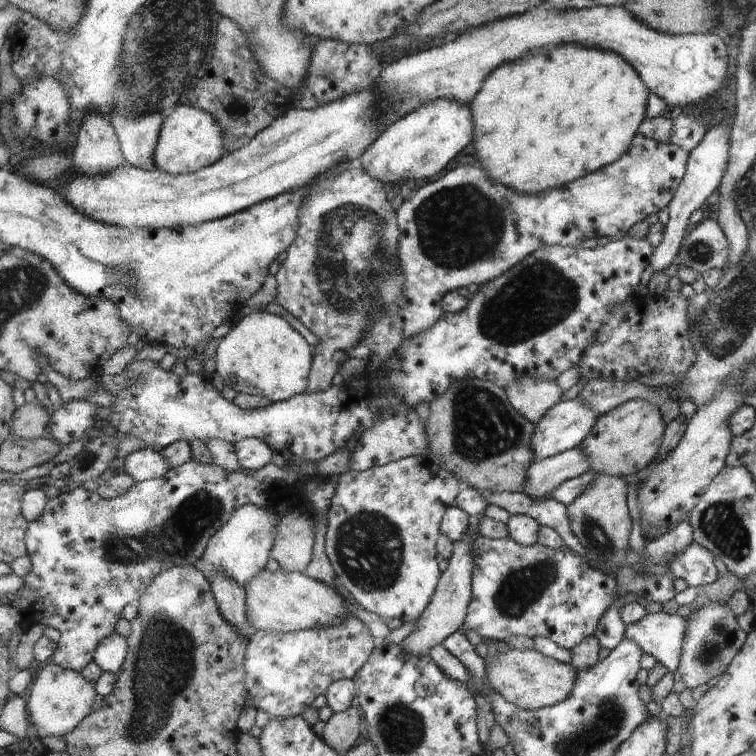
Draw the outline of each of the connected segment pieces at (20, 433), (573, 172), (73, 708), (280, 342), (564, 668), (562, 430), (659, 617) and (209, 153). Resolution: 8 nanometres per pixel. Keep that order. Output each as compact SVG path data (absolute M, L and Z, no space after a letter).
M25 404L16 412L13 435L27 439L42 439L49 424L48 407Z
M564 44L546 52L542 50L534 56L524 57L524 60L515 60L514 63L503 64L498 70L494 70L487 76L483 83L482 90L475 96L471 103L471 111L474 113L475 136L472 140L476 149L477 163L484 172L488 173L493 181L507 185L508 188L516 189L520 194L540 194L540 192L551 191L552 188L564 188L574 183L576 179L590 175L599 168L607 167L615 163L622 155L626 155L632 139L639 132L644 116L647 116L647 103L650 101L650 90L644 86L643 79L632 68L624 57L600 49L592 49L578 44Z
M56 663L48 664L35 678L26 709L31 719L30 730L34 730L40 739L63 736L74 731L91 714L94 701L99 699L95 684L88 681L81 672L62 668Z
M261 310L241 316L233 324L218 344L215 361L215 371L224 386L238 393L268 398L274 403L292 399L307 390L306 376L312 370L312 350L284 318Z
M510 647L508 651L497 651L485 667L486 683L490 688L512 706L528 711L554 706L560 700L567 699L575 688L576 668L571 663L561 663L552 657L546 657L535 648L524 650Z
M578 398L560 401L535 425L535 432L532 435L531 442L535 451L535 459L556 456L559 452L572 450L580 446L584 438L590 434L596 419L596 414L588 406L584 406Z
M662 611L647 613L638 622L625 625L624 636L639 644L646 654L654 656L673 673L678 670L686 630L687 617Z
M176 106L166 120L163 130L159 132L159 140L155 146L155 168L177 174L192 174L210 167L222 159L224 139L222 125L212 116L193 106Z

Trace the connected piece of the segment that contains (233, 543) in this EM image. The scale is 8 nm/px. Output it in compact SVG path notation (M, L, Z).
M245 504L236 510L231 519L215 532L207 544L202 558L202 562L206 565L204 572L207 574L224 572L246 589L259 571L265 569L271 557L276 526L270 522L268 516L266 509L258 508L255 504Z

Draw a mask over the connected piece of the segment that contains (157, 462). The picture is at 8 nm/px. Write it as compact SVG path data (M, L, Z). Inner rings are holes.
M152 448L138 449L127 455L125 469L136 483L158 478L167 473L164 458L160 456L159 451Z

